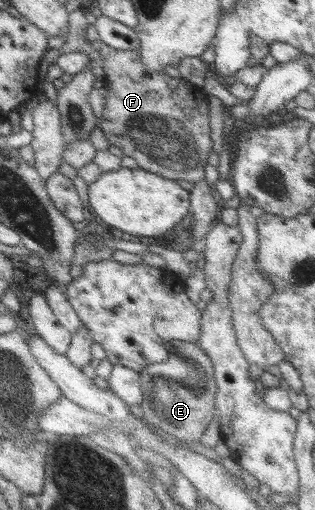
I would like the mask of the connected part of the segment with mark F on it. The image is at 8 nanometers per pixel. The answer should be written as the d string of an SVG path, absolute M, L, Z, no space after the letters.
M91 26L85 30L85 40L97 51L102 60L102 70L107 83L103 94L103 112L97 126L107 139L112 150L119 155L129 156L141 169L161 178L186 180L193 184L203 178L203 167L207 165L207 154L211 151L209 139L208 104L202 90L183 79L146 70L141 64L140 54L135 50L114 50L94 38Z

